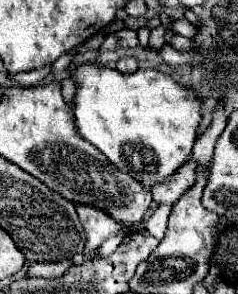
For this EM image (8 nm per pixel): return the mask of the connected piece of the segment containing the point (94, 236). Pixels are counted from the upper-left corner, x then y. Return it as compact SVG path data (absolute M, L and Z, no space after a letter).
M75 205L79 221L87 233L87 247L85 247L85 255L93 257L97 247L111 235L117 235L123 231L123 225L119 225L111 215L107 215L105 211L101 211L99 207L91 207L91 205Z

